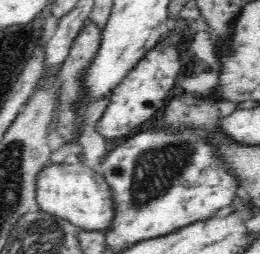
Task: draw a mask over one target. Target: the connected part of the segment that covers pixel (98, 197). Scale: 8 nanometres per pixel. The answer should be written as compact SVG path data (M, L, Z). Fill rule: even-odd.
M80 163L50 164L42 168L37 177L37 203L42 212L58 216L84 231L105 233L111 228L115 216L115 201L110 184L98 172Z

